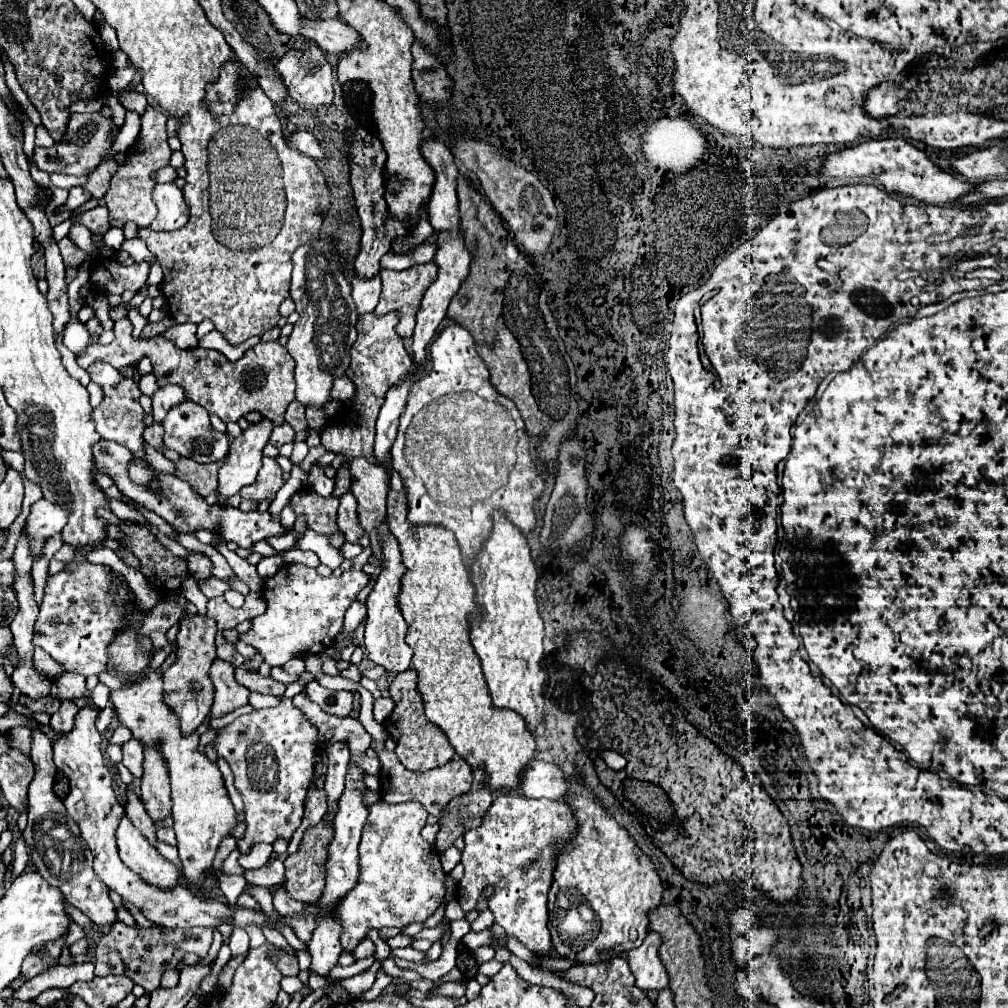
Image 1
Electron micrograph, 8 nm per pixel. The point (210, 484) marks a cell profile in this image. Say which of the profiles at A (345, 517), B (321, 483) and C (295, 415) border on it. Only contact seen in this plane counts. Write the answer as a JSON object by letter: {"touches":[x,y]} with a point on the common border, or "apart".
{"A":"apart","B":"apart","C":"apart"}

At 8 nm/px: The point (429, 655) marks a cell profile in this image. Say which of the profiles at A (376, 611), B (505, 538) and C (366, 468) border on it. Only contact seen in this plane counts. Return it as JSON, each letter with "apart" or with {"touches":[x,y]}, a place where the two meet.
{"A":{"touches":[401,589]},"B":{"touches":[480,660]},"C":{"touches":[386,497]}}

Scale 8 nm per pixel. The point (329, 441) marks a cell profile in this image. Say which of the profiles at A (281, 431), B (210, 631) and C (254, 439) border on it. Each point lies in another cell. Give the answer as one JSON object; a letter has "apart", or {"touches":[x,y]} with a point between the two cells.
{"A":"apart","B":"apart","C":"apart"}

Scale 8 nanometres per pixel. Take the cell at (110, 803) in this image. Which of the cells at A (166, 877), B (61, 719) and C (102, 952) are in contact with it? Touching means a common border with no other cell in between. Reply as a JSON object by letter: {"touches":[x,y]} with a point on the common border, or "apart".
{"A":{"touches":[131,869]},"B":{"touches":[71,727]},"C":{"touches":[202,926]}}

